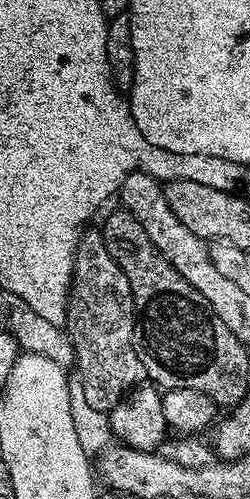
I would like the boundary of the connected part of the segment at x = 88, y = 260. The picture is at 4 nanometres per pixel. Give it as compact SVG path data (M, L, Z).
M85 230L75 253L64 327L75 345L76 371L84 385L87 402L93 408L108 413L129 391L138 387L147 375L133 337L136 304L129 278L106 249L103 232L92 230Z

